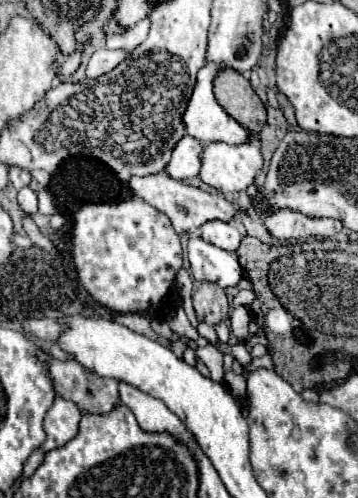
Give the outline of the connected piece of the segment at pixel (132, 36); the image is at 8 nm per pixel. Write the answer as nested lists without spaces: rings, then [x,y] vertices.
[[[146,17],[146,21],[138,21],[138,25],[134,25],[134,29],[128,29],[126,33],[122,35],[112,35],[108,41],[106,41],[106,47],[108,49],[126,49],[126,51],[134,51],[148,35],[148,29],[150,29],[150,21]]]

